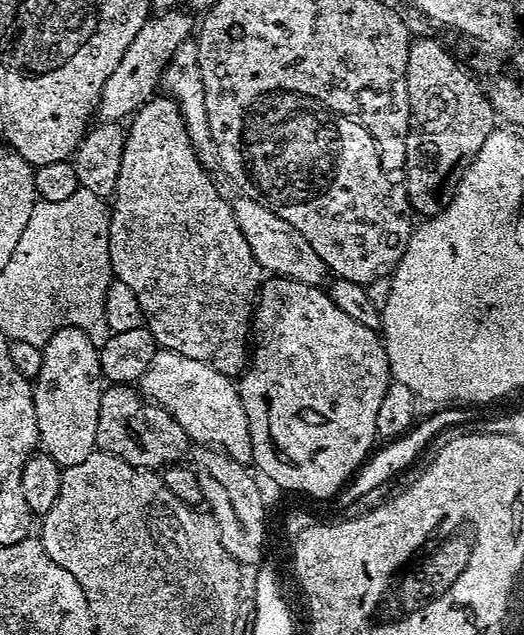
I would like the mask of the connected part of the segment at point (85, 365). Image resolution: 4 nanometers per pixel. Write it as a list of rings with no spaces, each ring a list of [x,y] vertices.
[[[61,327],[41,349],[43,363],[34,381],[36,425],[46,455],[62,468],[79,465],[96,449],[99,402],[105,389],[96,341],[79,327]]]

